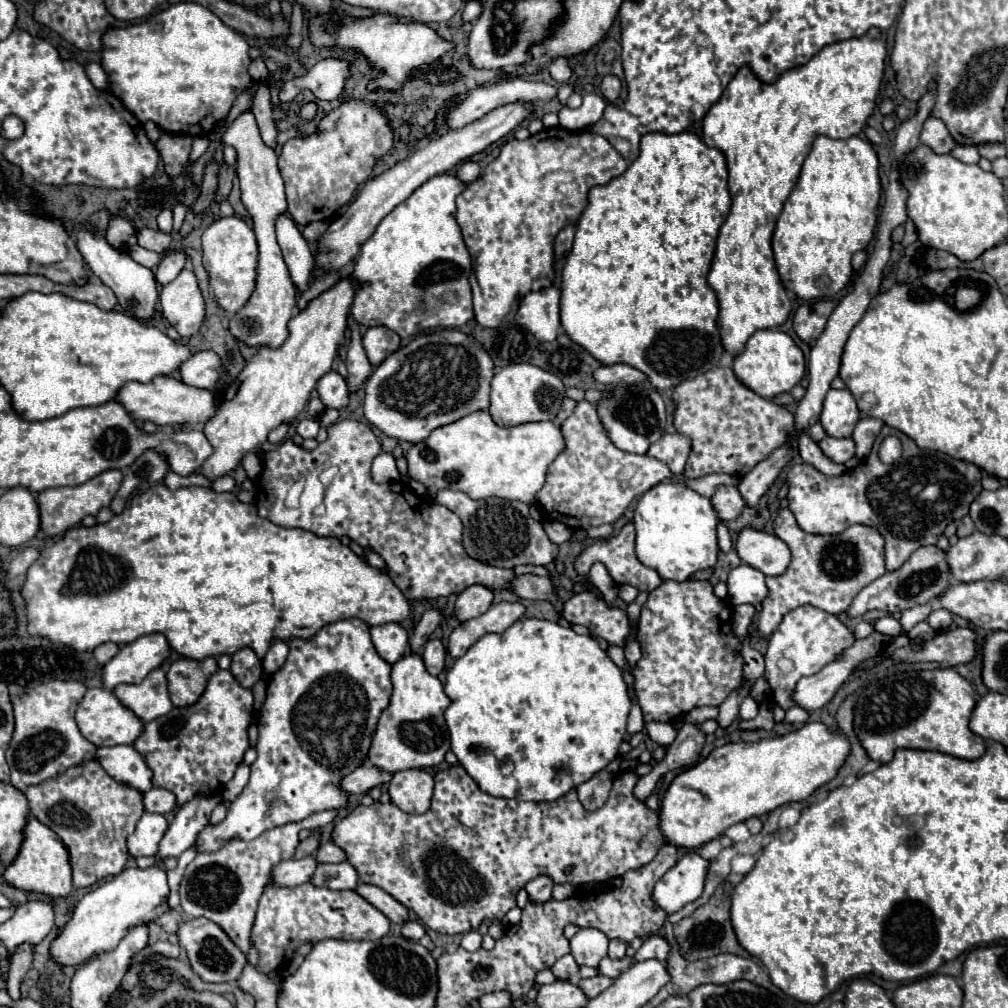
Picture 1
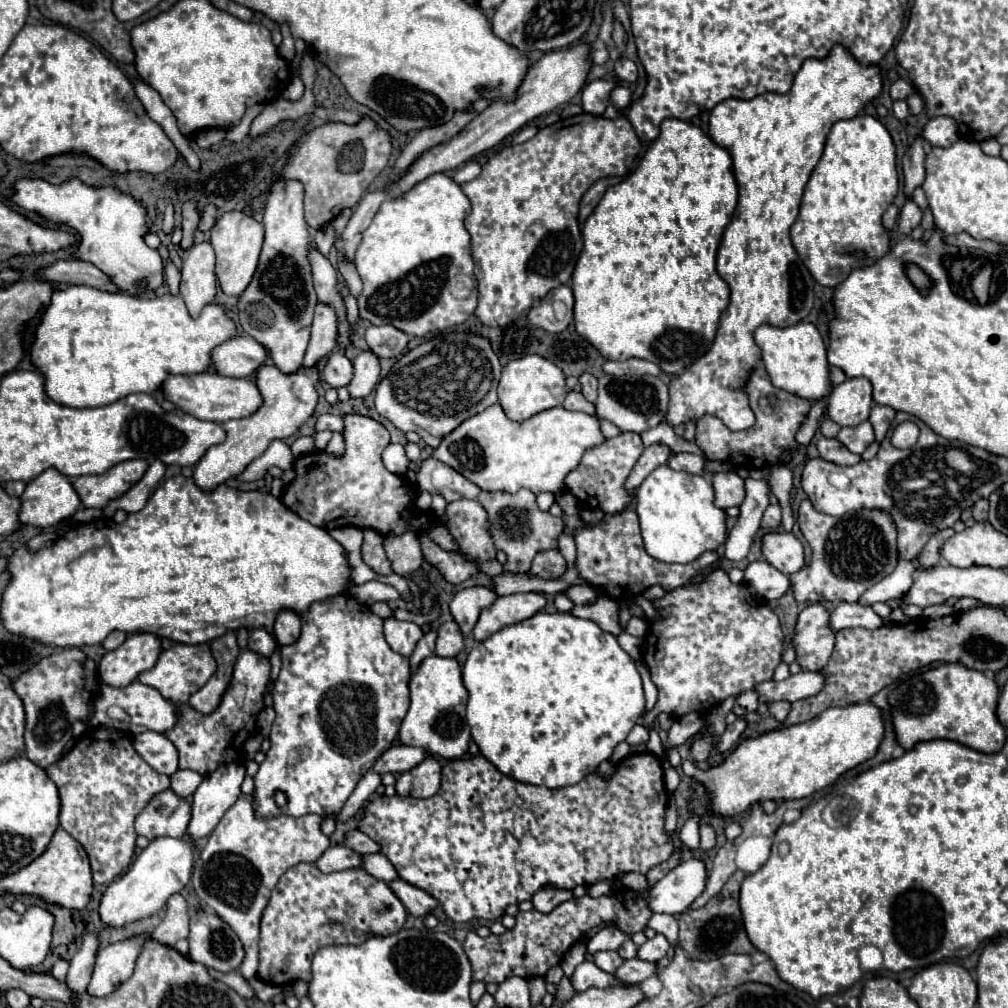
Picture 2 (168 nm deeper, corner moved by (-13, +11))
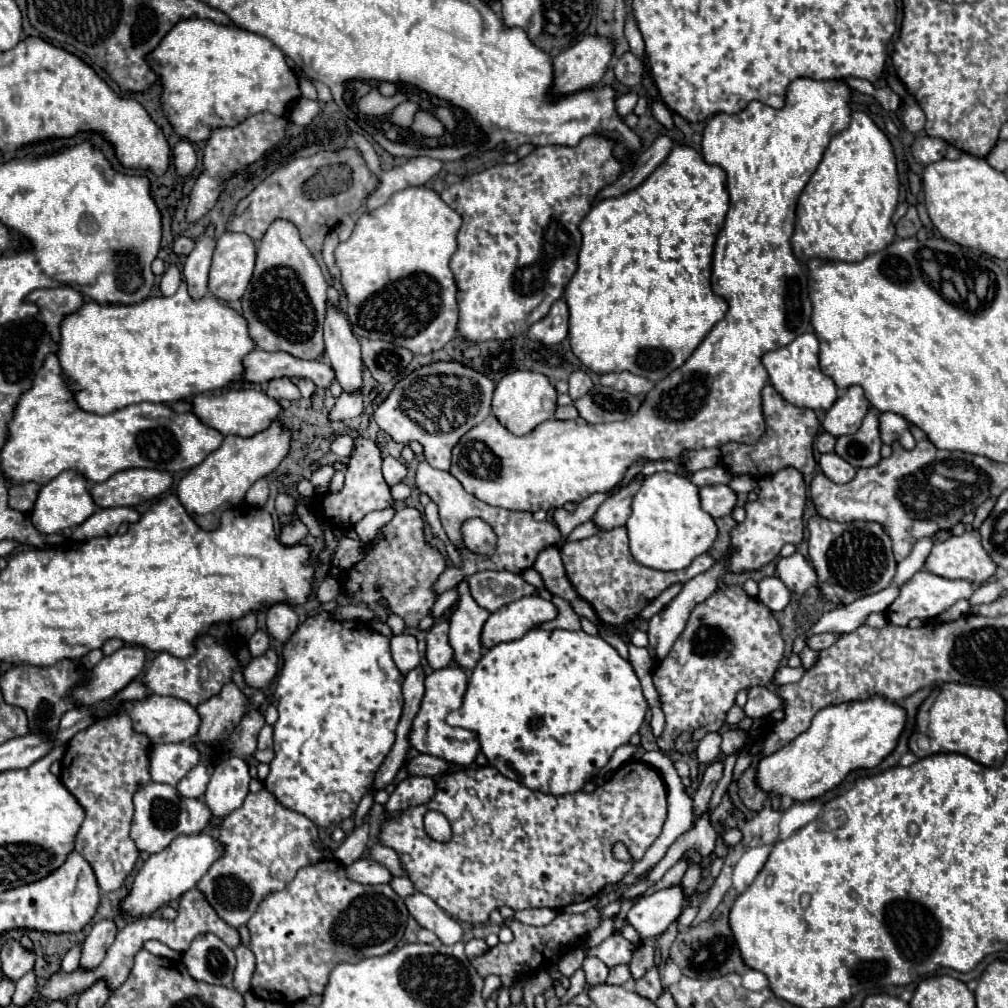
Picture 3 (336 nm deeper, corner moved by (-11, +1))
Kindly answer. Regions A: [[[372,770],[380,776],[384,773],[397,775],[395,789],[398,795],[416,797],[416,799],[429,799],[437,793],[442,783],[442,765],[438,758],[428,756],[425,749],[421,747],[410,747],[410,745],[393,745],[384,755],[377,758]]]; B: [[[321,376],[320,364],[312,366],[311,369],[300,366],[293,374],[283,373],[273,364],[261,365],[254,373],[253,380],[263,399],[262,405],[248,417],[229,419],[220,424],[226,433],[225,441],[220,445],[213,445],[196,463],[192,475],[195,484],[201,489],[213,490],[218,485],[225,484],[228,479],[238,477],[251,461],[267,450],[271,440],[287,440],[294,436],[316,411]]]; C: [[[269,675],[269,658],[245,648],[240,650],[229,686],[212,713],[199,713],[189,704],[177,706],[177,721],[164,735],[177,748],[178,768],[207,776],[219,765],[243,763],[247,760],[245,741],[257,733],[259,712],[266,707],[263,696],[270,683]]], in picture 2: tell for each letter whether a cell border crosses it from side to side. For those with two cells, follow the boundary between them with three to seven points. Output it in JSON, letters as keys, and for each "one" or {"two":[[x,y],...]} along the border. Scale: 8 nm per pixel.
{"A":{"two":[[428,756],[425,756],[410,769],[397,775]]},"B":"one","C":"one"}

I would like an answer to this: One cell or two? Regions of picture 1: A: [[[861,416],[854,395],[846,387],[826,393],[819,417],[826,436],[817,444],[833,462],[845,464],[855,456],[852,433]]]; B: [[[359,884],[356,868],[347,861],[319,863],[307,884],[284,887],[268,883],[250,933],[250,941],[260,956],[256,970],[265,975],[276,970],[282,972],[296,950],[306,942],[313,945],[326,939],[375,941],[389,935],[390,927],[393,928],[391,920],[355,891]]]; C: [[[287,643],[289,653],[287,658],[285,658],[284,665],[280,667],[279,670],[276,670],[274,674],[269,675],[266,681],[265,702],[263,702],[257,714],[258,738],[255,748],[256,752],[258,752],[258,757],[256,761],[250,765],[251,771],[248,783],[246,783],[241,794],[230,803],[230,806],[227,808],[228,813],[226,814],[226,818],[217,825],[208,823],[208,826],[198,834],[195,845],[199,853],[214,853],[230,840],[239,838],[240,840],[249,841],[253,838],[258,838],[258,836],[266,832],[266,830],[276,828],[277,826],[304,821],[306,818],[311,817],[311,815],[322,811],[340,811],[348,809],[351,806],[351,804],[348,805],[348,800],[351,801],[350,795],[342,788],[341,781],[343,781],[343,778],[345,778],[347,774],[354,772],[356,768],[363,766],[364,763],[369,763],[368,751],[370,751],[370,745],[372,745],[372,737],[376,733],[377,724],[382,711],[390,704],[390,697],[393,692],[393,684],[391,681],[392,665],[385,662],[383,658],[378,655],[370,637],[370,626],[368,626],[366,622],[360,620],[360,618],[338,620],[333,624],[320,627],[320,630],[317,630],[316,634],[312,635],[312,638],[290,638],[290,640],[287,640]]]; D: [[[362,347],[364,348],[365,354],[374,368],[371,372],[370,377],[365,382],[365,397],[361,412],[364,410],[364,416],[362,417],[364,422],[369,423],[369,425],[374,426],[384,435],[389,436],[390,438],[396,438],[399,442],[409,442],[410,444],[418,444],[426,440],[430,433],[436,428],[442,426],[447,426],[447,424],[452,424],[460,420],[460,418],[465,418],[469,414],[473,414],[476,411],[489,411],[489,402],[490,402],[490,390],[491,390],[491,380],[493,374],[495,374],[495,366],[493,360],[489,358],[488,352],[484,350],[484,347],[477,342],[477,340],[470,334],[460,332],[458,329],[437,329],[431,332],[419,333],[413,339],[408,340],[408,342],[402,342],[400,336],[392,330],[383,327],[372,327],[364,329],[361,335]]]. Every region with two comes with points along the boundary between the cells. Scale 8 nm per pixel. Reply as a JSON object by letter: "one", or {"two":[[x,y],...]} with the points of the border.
{"A":{"two":[[826,435],[839,437],[851,437]]},"B":{"two":[[310,883],[327,886],[331,889],[354,890]]},"C":"one","D":{"two":[[402,342],[394,352],[390,353],[374,368]]}}

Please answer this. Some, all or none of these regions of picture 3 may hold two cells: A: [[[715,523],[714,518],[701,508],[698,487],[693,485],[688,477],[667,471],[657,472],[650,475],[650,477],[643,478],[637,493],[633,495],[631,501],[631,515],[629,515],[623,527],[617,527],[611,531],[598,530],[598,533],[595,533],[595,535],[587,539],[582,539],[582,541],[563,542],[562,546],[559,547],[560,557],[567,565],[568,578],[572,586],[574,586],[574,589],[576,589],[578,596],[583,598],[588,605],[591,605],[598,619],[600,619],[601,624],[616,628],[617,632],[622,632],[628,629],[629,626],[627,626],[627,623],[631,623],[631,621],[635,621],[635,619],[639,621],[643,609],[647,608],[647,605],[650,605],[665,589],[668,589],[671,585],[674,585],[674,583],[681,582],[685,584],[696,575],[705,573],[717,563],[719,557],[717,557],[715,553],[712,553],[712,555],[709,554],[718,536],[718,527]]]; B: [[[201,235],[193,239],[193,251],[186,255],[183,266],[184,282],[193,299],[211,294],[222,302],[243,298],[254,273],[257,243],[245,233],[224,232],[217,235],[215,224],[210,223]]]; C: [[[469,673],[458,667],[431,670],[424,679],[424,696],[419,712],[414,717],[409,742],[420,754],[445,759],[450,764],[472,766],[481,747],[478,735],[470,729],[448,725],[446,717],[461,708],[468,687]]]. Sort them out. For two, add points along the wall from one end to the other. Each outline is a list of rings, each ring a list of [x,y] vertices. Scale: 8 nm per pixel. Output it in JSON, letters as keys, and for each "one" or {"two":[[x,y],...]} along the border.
{"A":{"two":[[624,525],[630,555],[636,562],[651,568],[679,570],[699,554],[708,552]]},"B":{"two":[[217,235],[207,276],[208,293]]},"C":"one"}

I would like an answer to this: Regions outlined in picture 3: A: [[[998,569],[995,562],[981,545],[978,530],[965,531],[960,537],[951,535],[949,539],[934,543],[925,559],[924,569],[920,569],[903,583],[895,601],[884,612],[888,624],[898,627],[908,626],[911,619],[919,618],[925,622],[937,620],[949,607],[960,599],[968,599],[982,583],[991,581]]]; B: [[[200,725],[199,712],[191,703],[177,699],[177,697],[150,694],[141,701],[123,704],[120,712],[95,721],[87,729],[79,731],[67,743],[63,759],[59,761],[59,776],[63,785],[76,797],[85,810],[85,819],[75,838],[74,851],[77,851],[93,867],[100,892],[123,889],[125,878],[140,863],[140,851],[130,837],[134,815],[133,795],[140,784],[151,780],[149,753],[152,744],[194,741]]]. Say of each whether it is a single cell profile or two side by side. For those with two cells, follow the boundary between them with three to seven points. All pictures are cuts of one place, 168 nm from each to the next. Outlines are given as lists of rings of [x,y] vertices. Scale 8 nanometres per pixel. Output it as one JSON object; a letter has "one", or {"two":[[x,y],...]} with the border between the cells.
{"A":{"two":[[924,568],[945,578],[968,580],[976,587]]},"B":{"two":[[120,712],[123,711],[131,719],[132,725],[152,743]]}}

